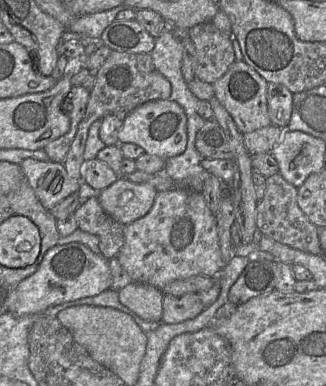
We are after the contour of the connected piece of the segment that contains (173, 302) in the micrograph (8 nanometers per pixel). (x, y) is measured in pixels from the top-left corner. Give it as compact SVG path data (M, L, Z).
M187 293L181 296L166 294L162 300L160 322L174 324L196 317L205 309L198 294Z

